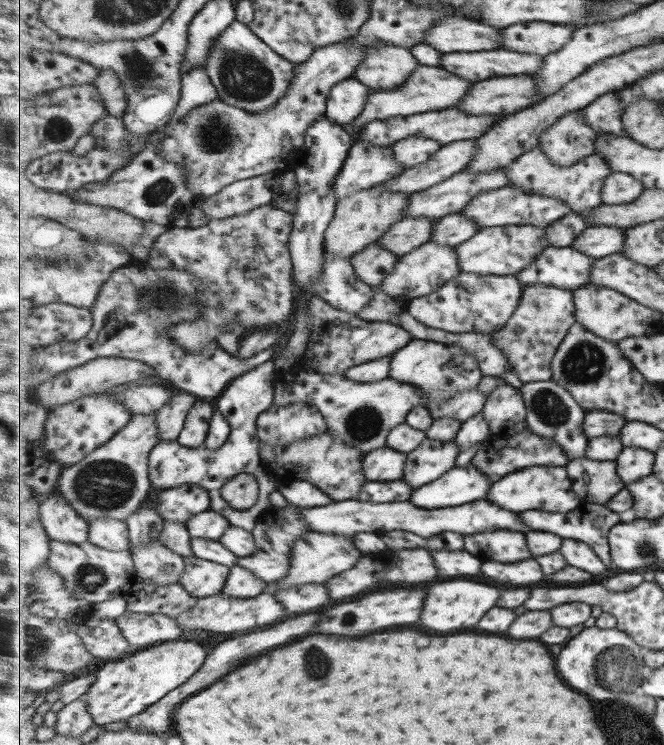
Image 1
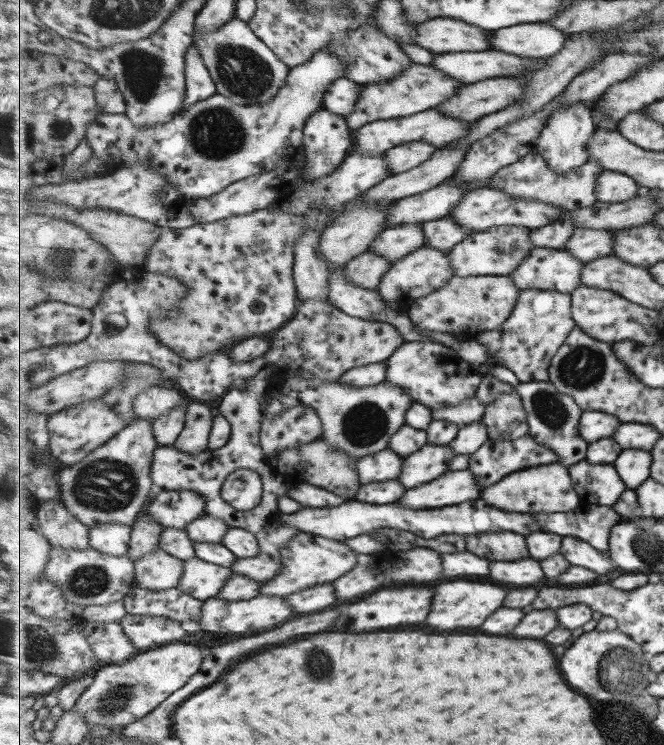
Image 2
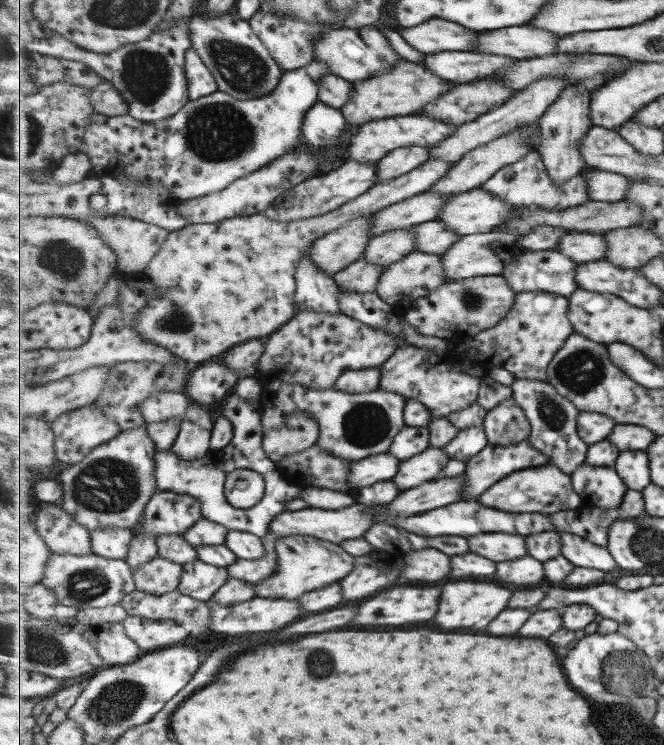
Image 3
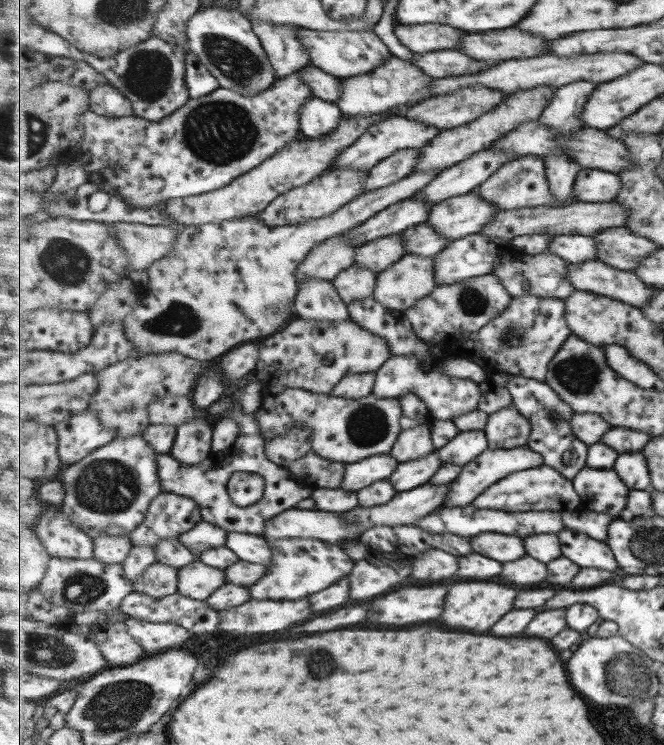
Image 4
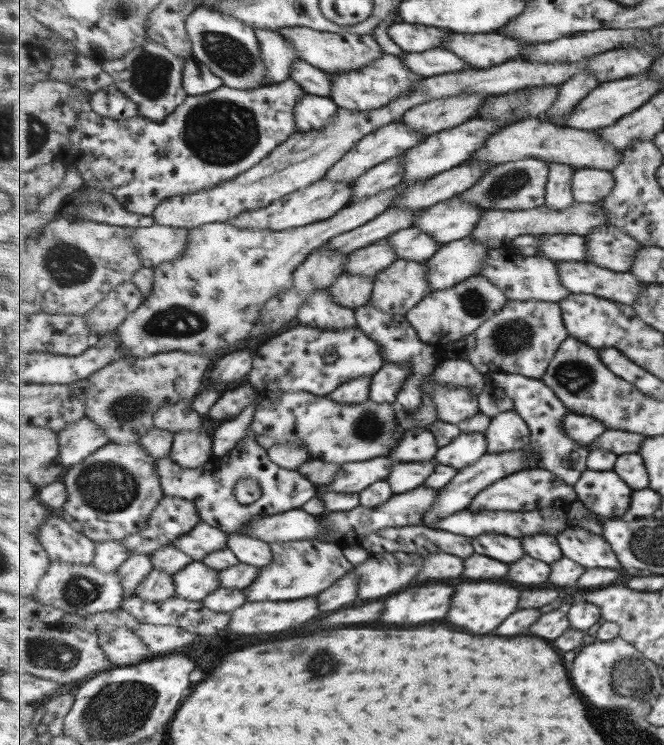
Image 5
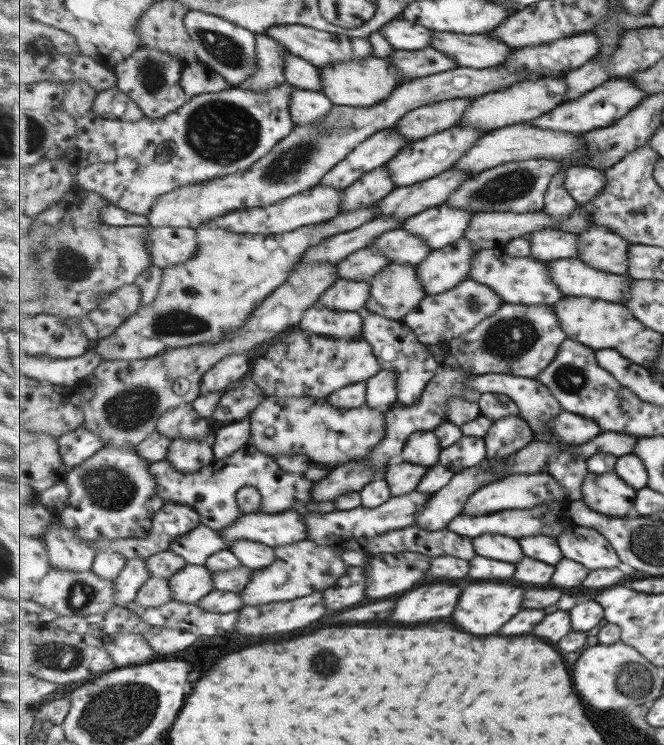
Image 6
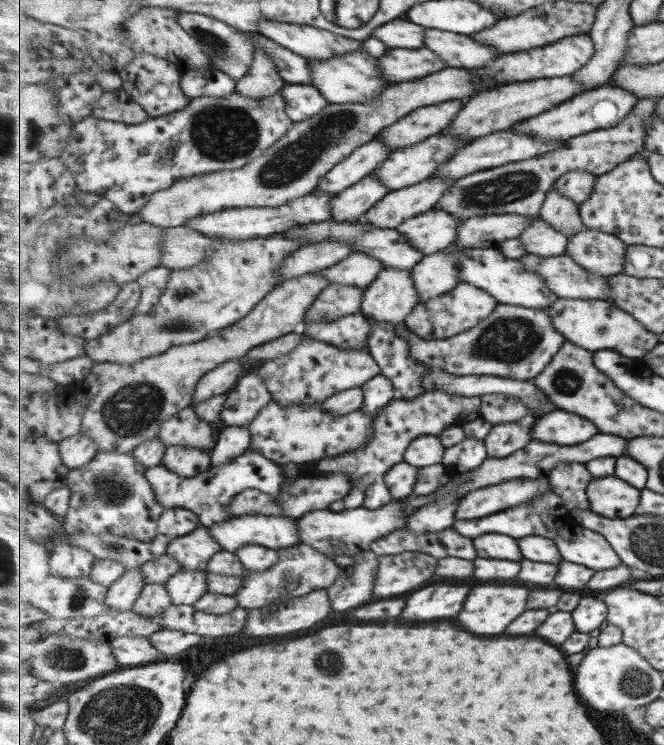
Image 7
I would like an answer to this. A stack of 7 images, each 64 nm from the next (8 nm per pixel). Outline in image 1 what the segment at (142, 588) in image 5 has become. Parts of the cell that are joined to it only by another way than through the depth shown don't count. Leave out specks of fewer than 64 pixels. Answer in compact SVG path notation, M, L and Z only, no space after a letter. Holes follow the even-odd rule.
M157 539L149 545L130 547L137 569L138 581L156 586L170 586L180 582L185 572L185 557Z

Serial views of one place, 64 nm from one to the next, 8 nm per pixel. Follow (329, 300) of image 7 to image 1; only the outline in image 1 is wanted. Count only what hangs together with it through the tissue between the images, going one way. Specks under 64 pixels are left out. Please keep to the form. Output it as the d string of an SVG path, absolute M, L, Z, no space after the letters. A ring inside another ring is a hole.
M373 243L350 258L355 273L369 286L382 286L389 274L393 274L400 256L386 250L381 244Z

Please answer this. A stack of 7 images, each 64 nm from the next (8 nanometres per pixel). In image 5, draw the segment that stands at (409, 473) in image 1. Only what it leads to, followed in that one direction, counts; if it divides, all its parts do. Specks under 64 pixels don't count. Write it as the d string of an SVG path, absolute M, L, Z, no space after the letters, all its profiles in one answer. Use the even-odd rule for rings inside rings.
M438 460L429 462L403 462L393 468L393 474L389 476L389 482L393 486L395 494L403 494L409 490L415 490L425 484L425 480L435 472L439 466Z

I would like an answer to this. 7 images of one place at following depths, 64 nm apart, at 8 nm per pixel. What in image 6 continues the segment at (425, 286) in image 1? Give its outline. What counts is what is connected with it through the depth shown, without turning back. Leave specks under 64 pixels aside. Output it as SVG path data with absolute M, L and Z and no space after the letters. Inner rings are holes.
M392 263L371 280L367 309L393 320L404 319L428 295L417 275L417 265Z

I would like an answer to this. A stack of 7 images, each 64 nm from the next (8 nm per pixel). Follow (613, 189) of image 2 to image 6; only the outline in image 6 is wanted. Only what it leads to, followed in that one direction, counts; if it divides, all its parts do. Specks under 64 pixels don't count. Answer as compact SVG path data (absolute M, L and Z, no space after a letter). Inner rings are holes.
M574 166L567 170L566 188L579 205L597 198L608 186L606 171L586 166Z

